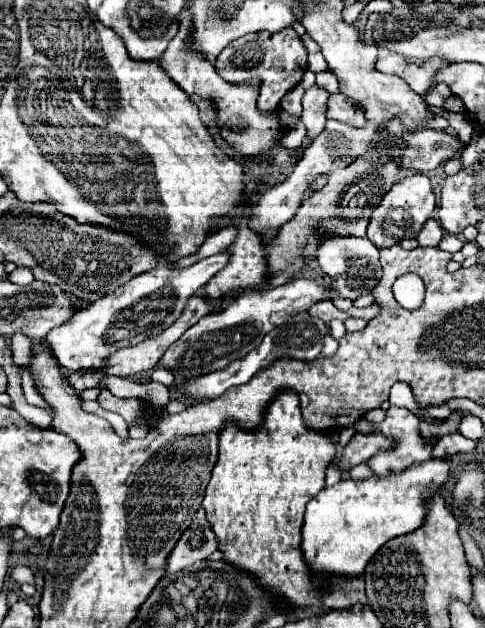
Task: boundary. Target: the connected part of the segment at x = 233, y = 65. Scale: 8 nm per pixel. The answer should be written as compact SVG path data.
M292 26L272 34L272 32L256 32L234 40L220 56L216 58L218 74L228 82L244 82L252 76L262 78L262 92L258 98L260 112L274 112L286 92L290 92L304 76L306 70L306 48L300 36L294 32Z

